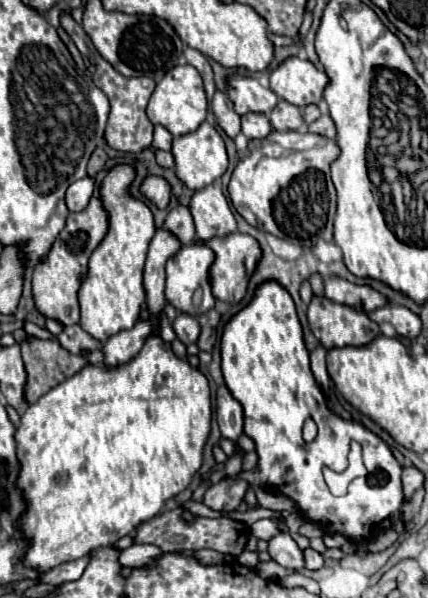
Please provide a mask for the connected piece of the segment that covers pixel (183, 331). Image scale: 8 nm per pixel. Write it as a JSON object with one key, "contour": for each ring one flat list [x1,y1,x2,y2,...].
{"contour":[[179,313,177,319,173,321,173,331,177,335,177,339,185,345,189,343,195,343,197,337,199,337,199,323,193,315,187,315,187,313]]}

